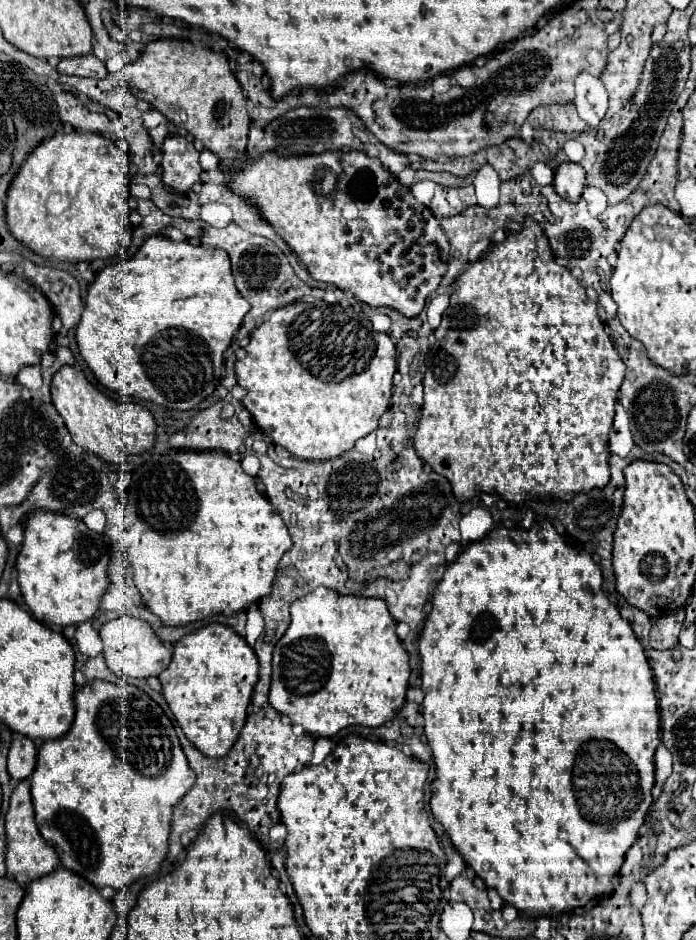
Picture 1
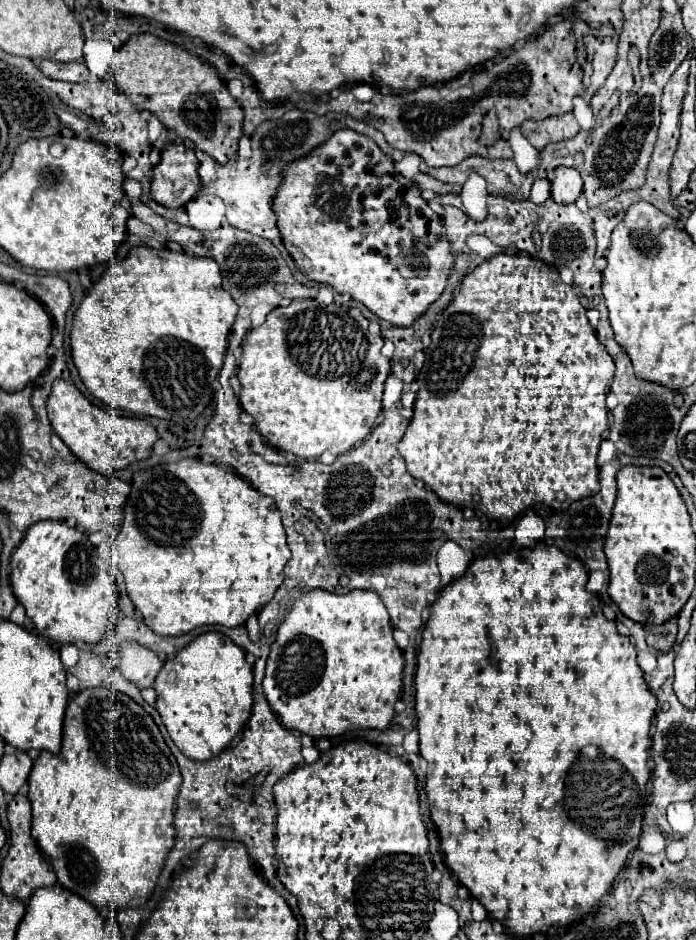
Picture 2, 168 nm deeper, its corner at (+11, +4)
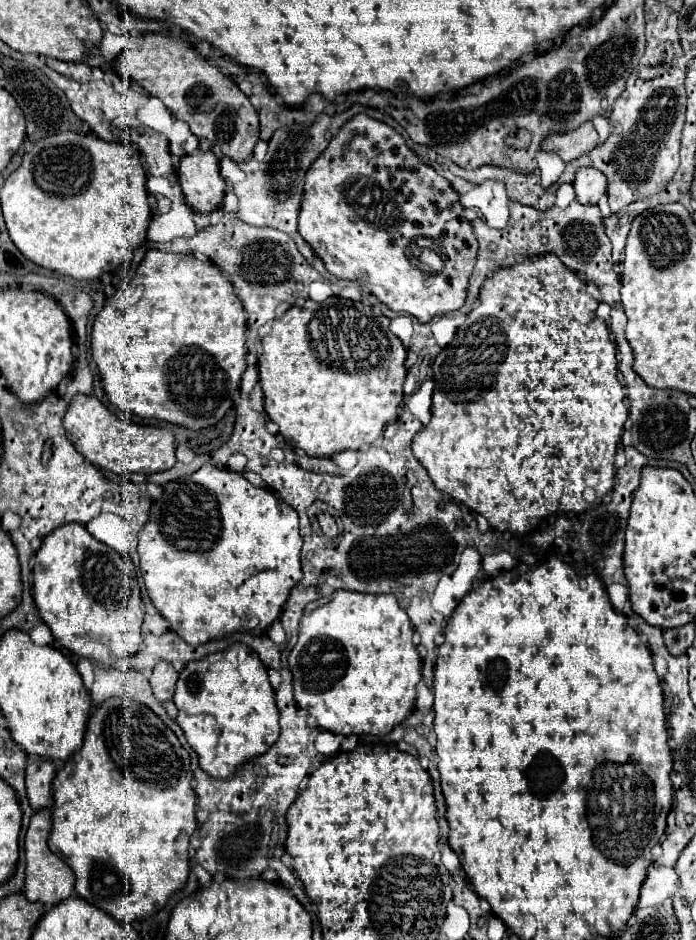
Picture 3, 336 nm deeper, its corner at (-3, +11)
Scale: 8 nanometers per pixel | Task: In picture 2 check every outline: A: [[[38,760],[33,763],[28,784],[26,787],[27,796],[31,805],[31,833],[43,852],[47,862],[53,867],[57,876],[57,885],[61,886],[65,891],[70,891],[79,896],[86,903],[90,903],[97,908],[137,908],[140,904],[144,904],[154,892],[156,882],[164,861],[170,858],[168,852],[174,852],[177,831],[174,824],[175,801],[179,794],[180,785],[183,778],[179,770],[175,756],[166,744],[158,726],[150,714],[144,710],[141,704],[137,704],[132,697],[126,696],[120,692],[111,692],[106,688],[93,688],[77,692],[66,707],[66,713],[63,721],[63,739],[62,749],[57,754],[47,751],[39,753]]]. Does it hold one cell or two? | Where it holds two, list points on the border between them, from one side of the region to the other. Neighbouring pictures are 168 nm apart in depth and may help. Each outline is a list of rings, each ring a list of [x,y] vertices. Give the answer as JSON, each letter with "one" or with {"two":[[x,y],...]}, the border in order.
{"A":"one"}

